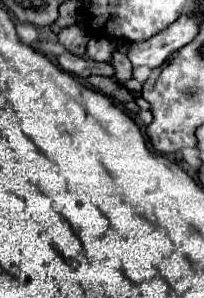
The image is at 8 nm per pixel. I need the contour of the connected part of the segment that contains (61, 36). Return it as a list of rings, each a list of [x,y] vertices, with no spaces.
[[[72,25],[72,27],[66,27],[58,33],[58,41],[74,55],[78,57],[86,57],[86,45],[88,45],[88,39],[90,35],[86,33],[86,29],[78,27],[78,25]]]

